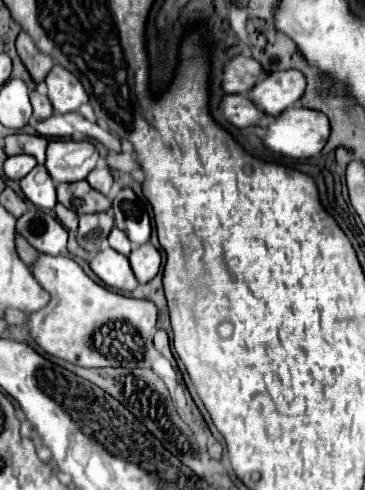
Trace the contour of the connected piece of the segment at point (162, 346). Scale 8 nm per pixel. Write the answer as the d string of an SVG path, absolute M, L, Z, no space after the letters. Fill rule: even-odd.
M158 329L156 331L156 335L154 335L154 347L166 357L166 359L174 359L172 357L172 353L170 353L170 343L168 343L168 335L166 335L166 331L164 329Z

